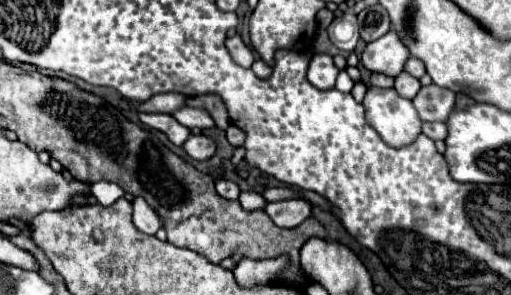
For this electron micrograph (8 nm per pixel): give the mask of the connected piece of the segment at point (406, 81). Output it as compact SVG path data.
M408 72L398 74L396 84L394 84L396 92L398 92L400 96L404 96L404 98L410 98L410 100L418 94L420 86L422 86L422 84L420 84L420 80L418 80L418 78L414 78L414 76L412 76L412 74L408 74Z

